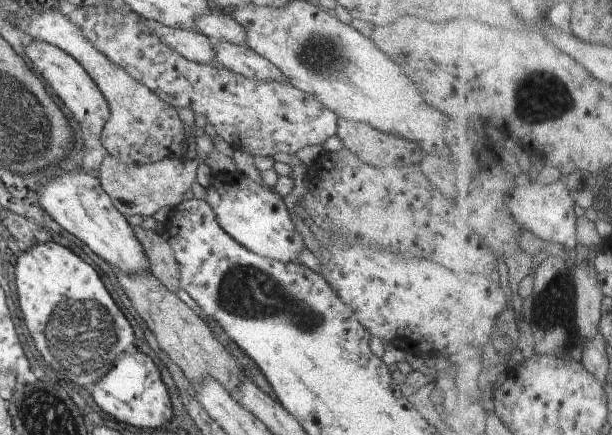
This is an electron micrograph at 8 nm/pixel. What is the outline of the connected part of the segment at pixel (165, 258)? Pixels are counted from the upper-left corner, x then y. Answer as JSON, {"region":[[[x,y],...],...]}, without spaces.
{"region":[[[134,226],[133,232],[145,250],[150,273],[169,290],[177,292],[181,286],[179,264],[175,260],[174,250],[168,242],[167,235],[145,230],[139,226]]]}

